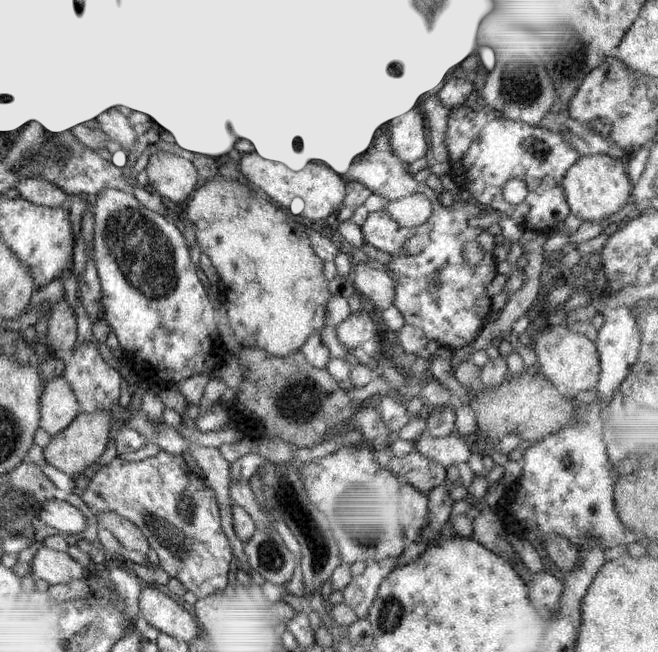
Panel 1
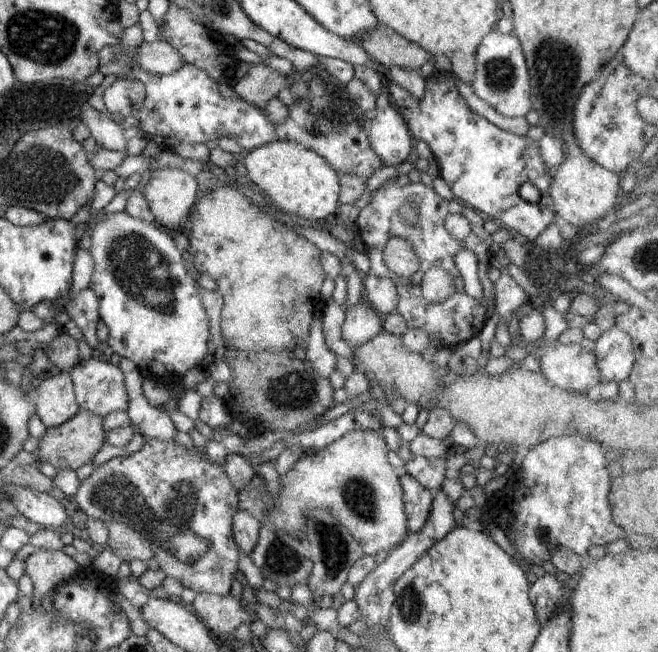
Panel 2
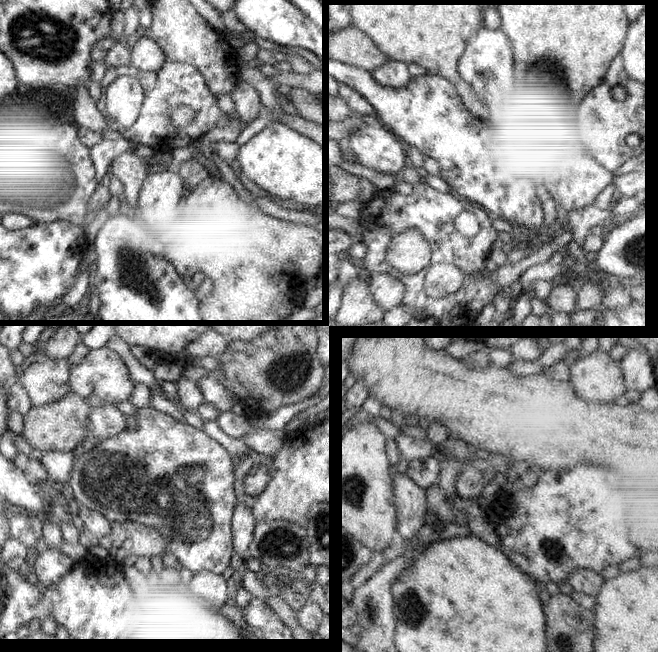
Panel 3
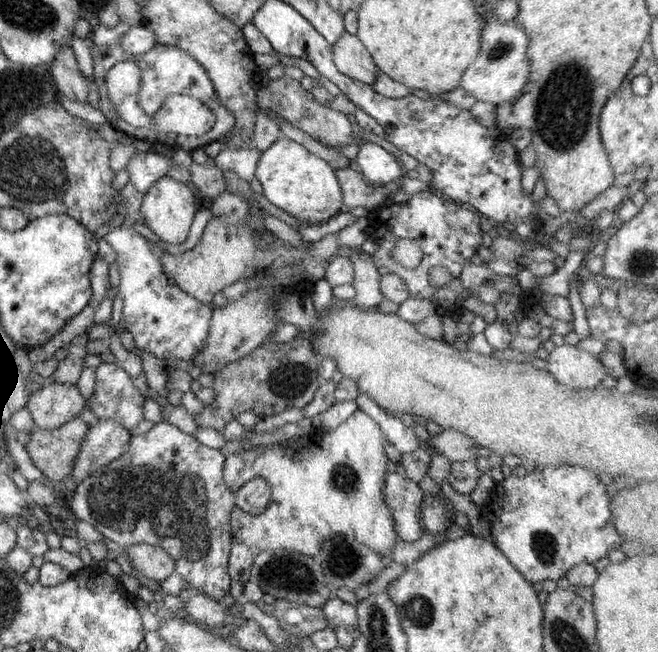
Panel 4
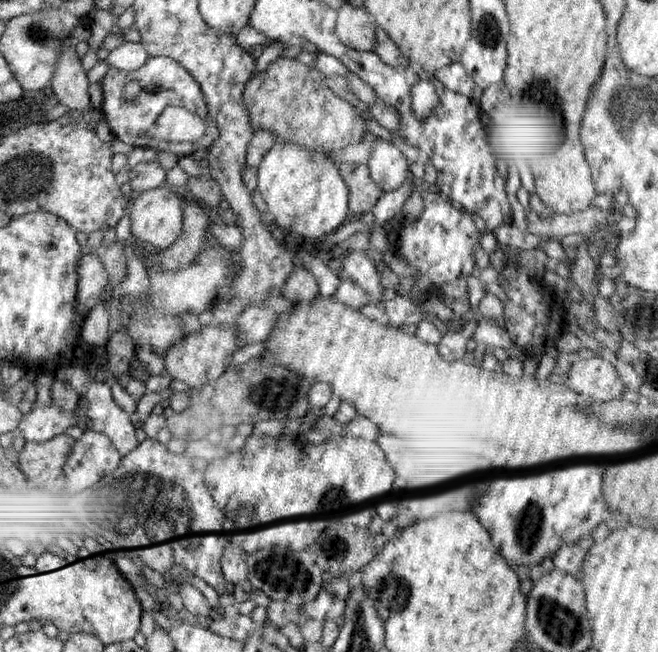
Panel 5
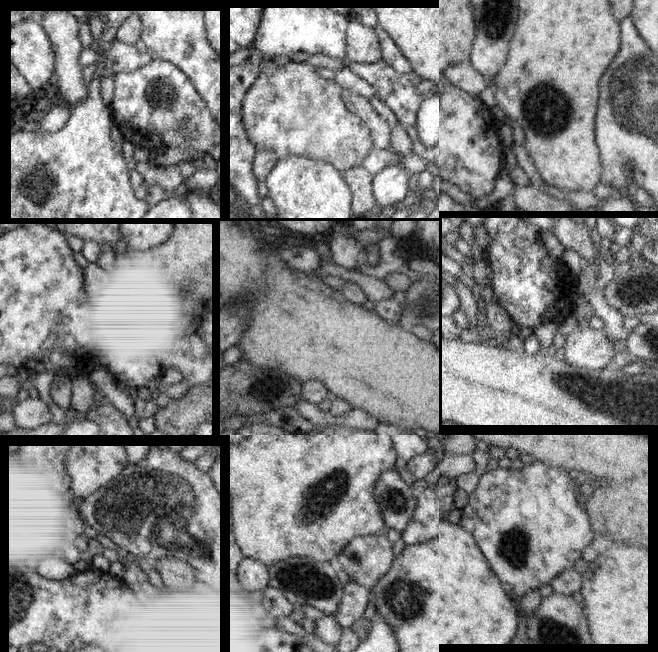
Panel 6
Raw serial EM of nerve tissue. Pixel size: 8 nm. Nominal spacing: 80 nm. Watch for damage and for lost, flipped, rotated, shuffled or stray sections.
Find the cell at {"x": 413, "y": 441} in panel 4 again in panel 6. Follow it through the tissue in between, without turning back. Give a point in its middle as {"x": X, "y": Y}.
{"x": 408, "y": 443}

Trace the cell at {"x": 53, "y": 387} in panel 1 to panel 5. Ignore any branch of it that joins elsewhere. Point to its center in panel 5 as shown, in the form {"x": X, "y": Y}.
{"x": 40, "y": 425}

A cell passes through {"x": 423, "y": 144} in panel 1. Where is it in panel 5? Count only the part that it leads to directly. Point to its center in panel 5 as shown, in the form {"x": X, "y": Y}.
{"x": 388, "y": 168}

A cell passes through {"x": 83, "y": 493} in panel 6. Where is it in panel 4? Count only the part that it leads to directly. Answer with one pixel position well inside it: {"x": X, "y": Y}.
{"x": 105, "y": 442}

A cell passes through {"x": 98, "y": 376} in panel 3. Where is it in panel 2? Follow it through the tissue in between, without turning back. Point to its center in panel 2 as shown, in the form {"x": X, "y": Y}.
{"x": 99, "y": 387}

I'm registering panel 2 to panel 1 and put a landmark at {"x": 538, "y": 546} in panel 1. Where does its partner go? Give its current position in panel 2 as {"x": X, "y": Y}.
{"x": 535, "y": 538}

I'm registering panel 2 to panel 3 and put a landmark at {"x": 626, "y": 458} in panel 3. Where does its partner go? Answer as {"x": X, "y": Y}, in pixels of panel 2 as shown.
{"x": 604, "y": 440}

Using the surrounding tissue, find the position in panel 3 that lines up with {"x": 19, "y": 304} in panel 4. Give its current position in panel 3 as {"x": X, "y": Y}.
{"x": 6, "y": 296}

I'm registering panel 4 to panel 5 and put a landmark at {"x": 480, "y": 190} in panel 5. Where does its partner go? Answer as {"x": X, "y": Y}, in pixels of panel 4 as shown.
{"x": 478, "y": 188}

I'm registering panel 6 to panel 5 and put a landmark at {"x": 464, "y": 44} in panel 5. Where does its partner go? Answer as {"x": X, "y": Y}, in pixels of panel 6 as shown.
{"x": 472, "y": 38}

